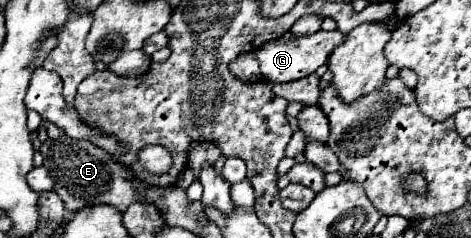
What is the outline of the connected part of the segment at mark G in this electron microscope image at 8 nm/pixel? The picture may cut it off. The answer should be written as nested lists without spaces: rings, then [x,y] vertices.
[[[319,30],[311,36],[297,36],[297,38],[291,38],[295,34],[287,32],[283,36],[289,36],[289,38],[271,40],[267,44],[263,44],[259,50],[255,50],[255,56],[261,62],[261,72],[269,82],[293,82],[293,80],[313,74],[319,66],[325,66],[329,62],[333,48],[339,46],[341,42],[345,42],[345,34],[339,30],[333,30],[333,32]]]

